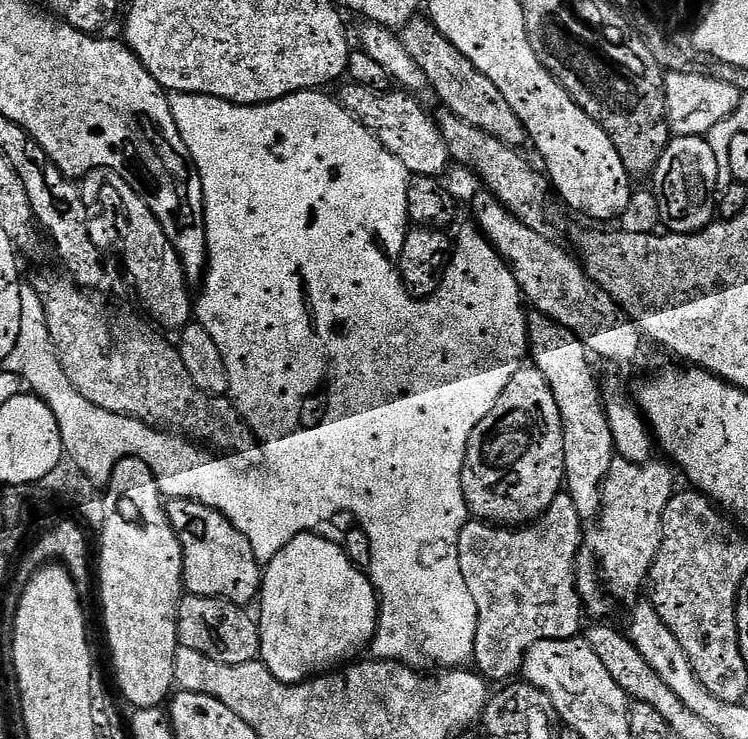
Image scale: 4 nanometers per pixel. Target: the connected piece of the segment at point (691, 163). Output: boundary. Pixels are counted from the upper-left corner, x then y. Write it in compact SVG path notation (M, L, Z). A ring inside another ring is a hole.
M673 137L665 147L652 173L652 179L654 179L652 191L659 206L660 224L664 228L666 226L665 229L671 235L678 236L689 236L708 227L715 219L714 196L720 176L722 178L720 158L714 154L713 147L705 137Z

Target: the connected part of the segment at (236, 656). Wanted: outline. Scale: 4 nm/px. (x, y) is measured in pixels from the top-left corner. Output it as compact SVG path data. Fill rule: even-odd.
M185 595L181 599L178 609L178 619L176 622L176 634L179 643L183 647L194 650L198 654L208 656L212 660L217 660L220 664L250 664L257 659L260 650L260 630L255 619L247 616L245 609L239 604L231 604L226 599L211 600L201 596ZM180 620L194 620L196 626L183 624Z

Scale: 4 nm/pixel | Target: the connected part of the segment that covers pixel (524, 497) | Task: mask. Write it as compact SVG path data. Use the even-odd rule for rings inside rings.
M508 384L494 410L474 426L460 475L469 513L493 526L527 526L539 520L565 483L563 422L555 398L548 394L541 404L516 408L516 387Z

